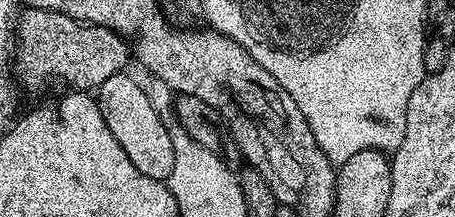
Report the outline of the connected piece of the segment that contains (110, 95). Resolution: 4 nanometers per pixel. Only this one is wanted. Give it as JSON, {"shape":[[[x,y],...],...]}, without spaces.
{"shape":[[[122,71],[111,75],[107,83],[95,90],[97,106],[111,130],[111,135],[115,135],[115,140],[126,152],[127,159],[131,160],[143,175],[156,181],[168,180],[174,166],[174,157],[169,153],[170,126],[161,122],[159,114],[152,113],[149,109],[137,109],[137,81],[127,74],[128,72]]]}

